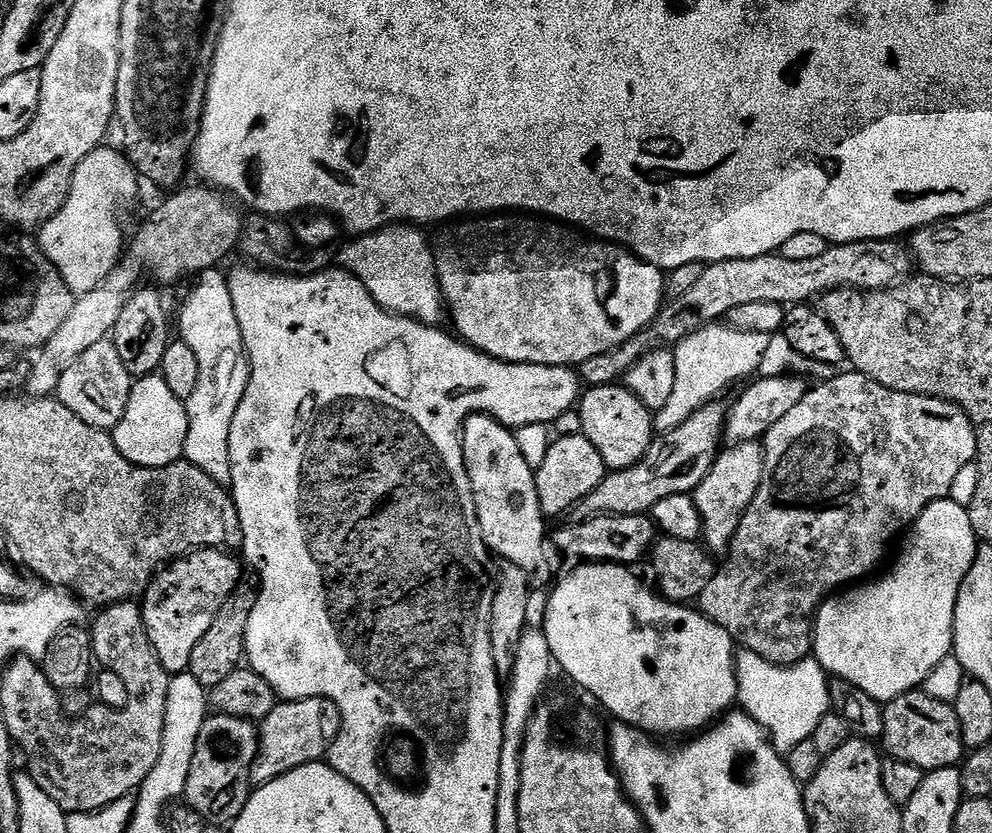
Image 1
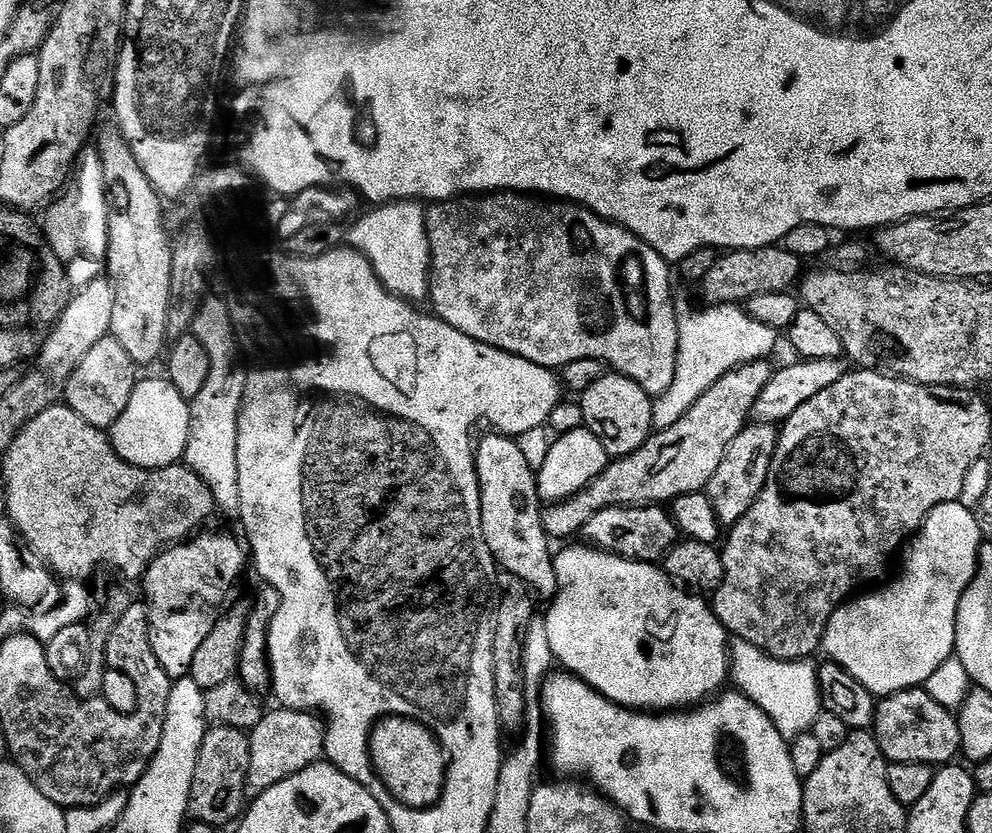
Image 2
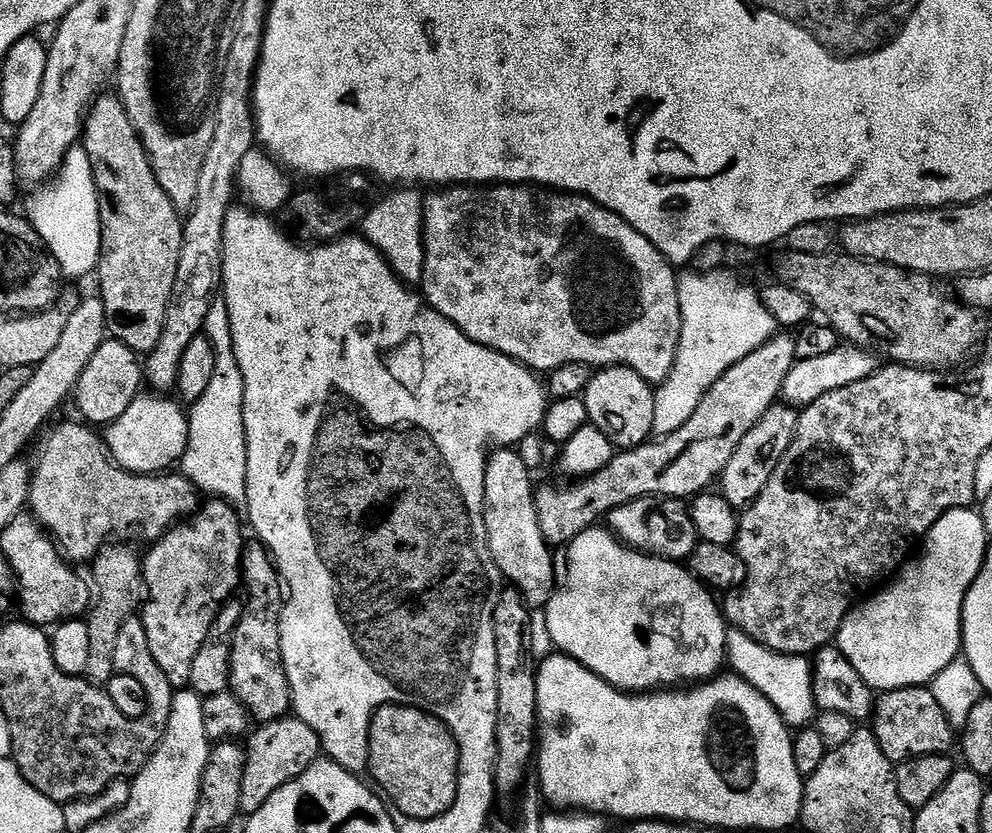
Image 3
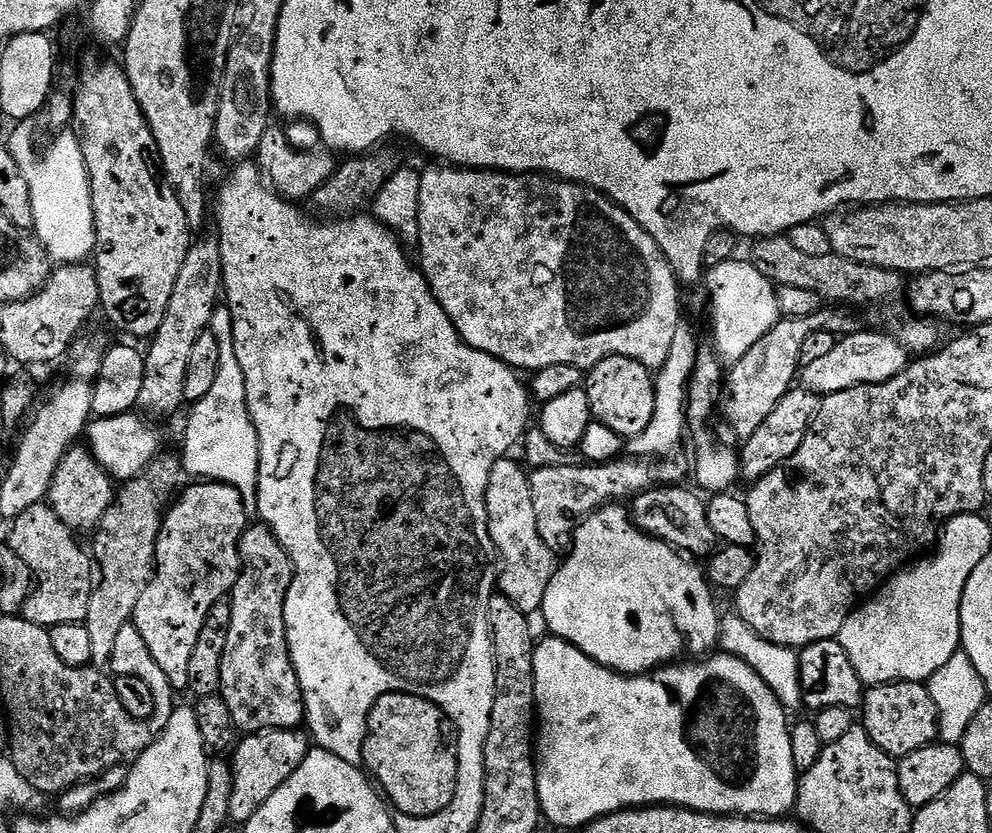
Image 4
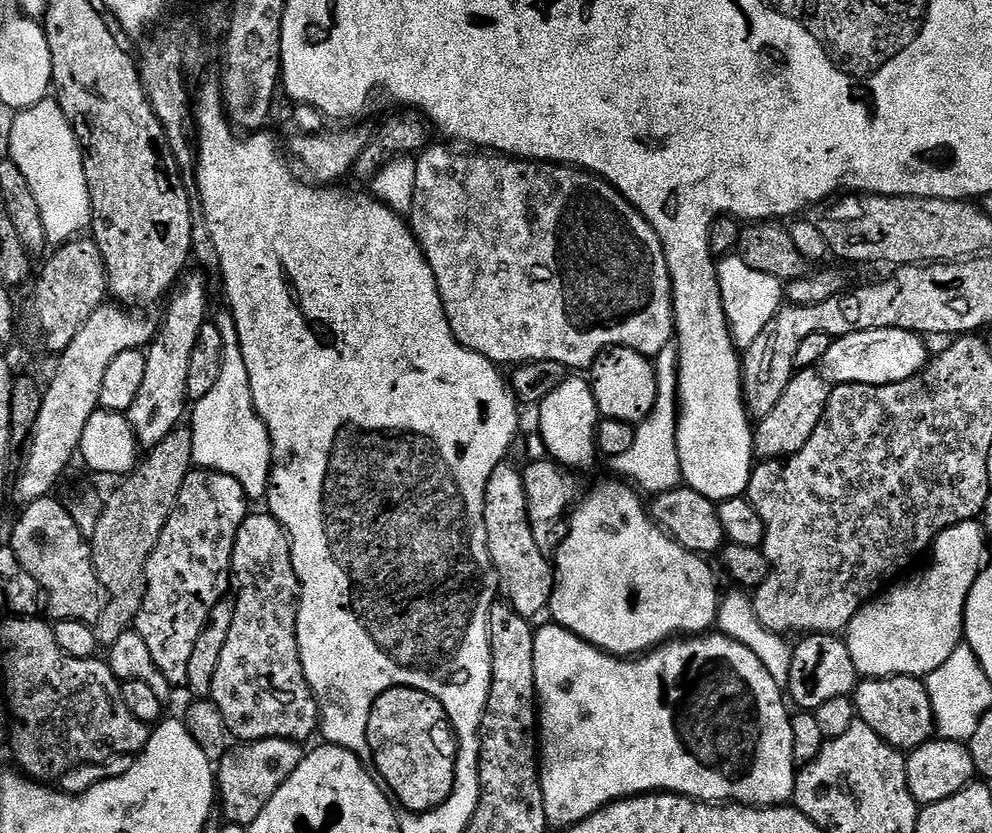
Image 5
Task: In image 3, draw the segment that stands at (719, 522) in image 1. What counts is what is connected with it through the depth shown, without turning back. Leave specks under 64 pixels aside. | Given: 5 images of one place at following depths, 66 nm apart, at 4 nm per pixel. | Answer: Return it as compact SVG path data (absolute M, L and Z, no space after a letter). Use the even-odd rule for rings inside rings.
M775 403L759 420L758 426L754 426L754 430L750 430L750 434L746 434L746 438L738 442L734 458L726 462L723 472L718 477L719 491L733 508L743 510L758 498L758 494L762 494L766 482L770 482L770 474L774 474L774 466L778 466L782 454L786 454L794 438L798 420L799 411L795 407Z

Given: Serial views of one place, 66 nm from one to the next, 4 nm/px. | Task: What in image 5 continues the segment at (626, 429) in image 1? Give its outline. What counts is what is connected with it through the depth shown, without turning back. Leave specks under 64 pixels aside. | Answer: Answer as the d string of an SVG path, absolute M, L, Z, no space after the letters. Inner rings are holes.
M626 346L608 348L594 361L590 369L590 383L601 417L624 420L633 426L643 423L658 396L655 363L638 350L630 350Z

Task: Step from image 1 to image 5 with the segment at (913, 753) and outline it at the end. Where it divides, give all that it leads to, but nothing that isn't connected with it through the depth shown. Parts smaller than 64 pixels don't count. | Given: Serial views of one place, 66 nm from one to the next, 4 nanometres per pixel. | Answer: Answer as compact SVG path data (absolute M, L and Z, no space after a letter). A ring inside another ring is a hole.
M873 676L861 679L856 686L854 703L859 723L870 726L870 730L874 730L874 734L878 734L878 738L882 738L892 748L911 750L933 739L936 731L934 706L930 702L928 686L923 679L914 676Z

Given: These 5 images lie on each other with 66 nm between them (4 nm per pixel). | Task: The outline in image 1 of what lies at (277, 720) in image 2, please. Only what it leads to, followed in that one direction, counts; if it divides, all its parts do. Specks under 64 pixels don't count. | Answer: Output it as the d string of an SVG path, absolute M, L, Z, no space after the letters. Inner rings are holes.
M314 698L277 703L272 713L259 725L260 745L252 767L253 785L269 784L282 774L290 774L290 770L298 770L298 766L315 764L327 757L324 708L324 702Z

